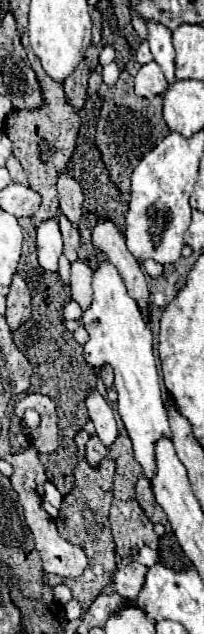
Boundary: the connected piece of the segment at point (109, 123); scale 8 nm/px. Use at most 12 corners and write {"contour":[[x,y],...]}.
{"contour":[[123,71],[103,97],[97,147],[111,181],[131,173],[169,135],[161,97],[133,93]]}

